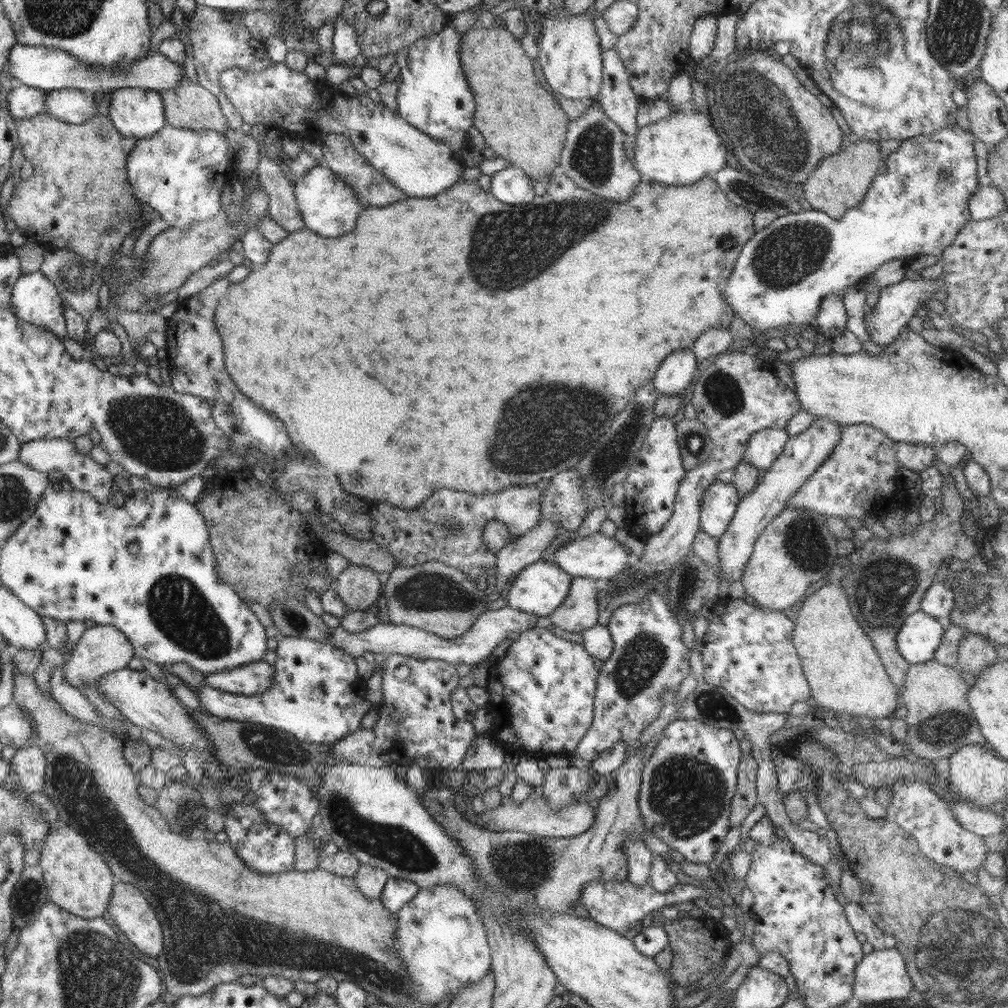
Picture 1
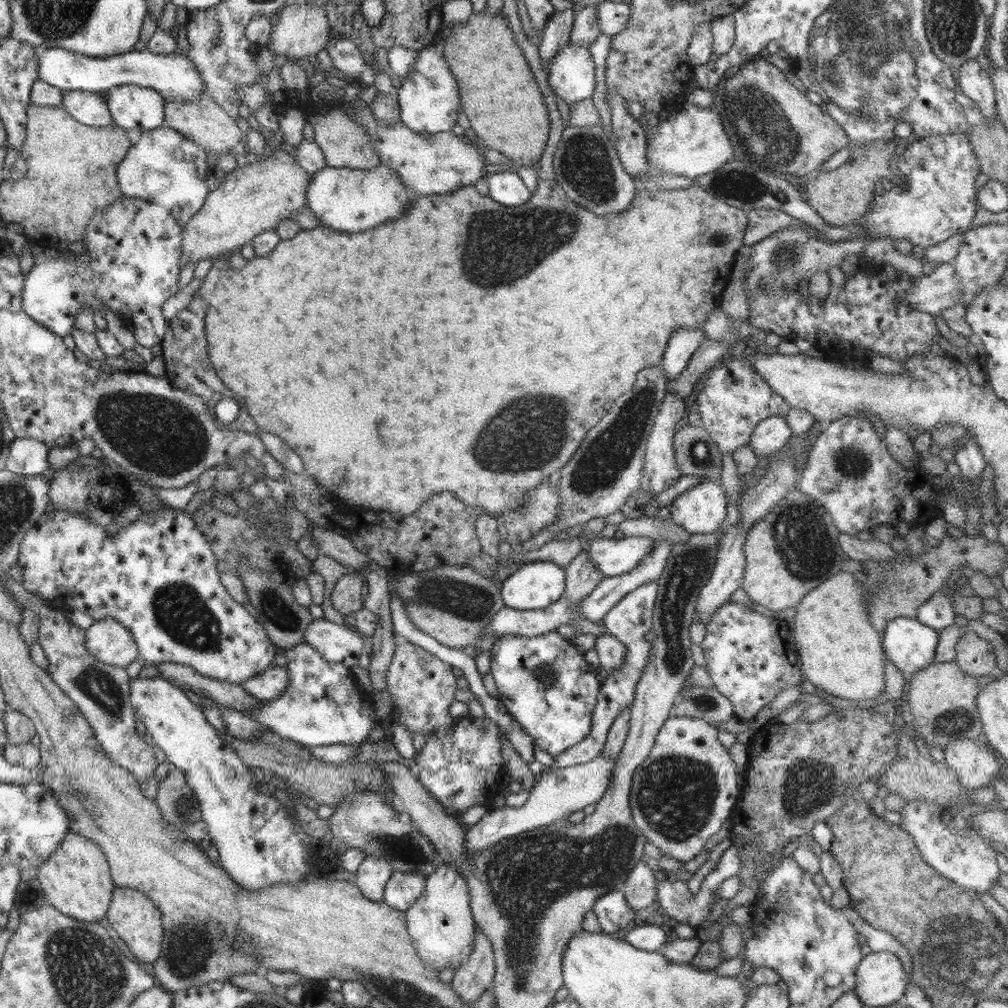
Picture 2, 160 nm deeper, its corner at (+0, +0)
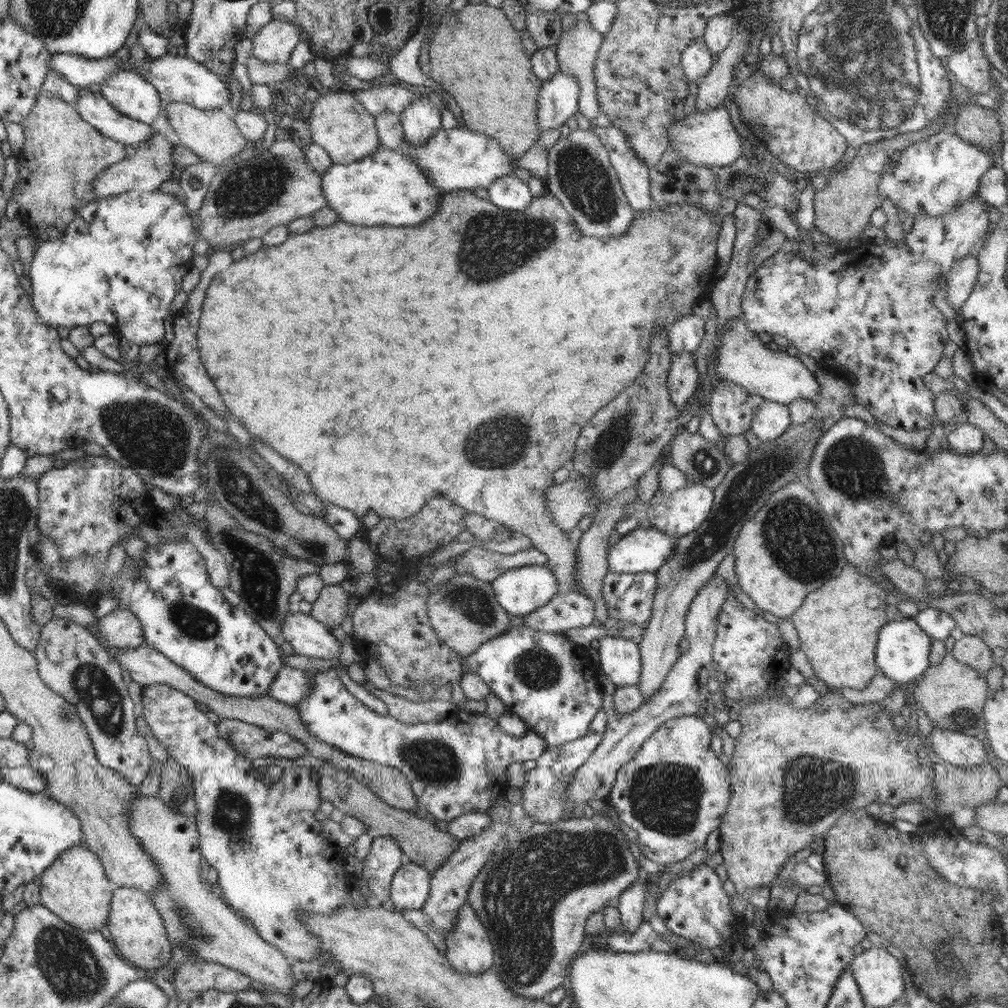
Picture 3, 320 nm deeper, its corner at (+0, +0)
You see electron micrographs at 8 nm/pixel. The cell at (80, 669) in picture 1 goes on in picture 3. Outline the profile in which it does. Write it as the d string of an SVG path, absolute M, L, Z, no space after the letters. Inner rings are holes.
M118 608L96 622L98 624L98 637L96 639L107 651L122 652L140 648L145 644L142 628L136 616L128 610Z

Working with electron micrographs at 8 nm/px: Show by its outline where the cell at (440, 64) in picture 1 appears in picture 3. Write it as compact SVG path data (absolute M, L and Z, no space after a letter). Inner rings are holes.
M417 94L410 106L399 114L403 139L410 145L420 146L426 143L442 128L441 111L428 96Z

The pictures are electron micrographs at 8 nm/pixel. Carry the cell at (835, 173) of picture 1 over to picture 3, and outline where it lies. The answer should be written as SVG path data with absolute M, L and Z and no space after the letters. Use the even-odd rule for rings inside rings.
M886 140L864 144L851 162L827 173L828 184L813 198L815 228L838 243L861 240L870 215L881 208L881 179L892 168L892 152L894 148Z

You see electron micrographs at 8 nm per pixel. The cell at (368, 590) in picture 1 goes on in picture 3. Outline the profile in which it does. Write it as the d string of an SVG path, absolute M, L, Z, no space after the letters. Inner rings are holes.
M325 585L314 604L309 616L332 630L333 626L341 625L348 616L348 600L350 593L338 585Z

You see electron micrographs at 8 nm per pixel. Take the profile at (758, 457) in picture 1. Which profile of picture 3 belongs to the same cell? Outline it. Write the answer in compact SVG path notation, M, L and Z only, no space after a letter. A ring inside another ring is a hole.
M764 401L752 417L750 430L760 441L769 441L777 439L791 423L787 405Z

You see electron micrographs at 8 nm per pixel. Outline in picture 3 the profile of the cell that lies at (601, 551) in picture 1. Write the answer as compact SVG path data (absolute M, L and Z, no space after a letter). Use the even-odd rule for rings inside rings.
M638 526L607 550L609 570L616 574L656 574L673 553L674 545L657 528Z

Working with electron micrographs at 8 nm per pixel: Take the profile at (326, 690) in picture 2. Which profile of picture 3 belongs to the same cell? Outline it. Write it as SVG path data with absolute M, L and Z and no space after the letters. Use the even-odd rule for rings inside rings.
M332 666L328 672L310 672L311 691L309 695L296 704L299 717L310 736L338 749L347 755L371 760L397 768L410 783L415 798L426 810L429 818L450 822L461 814L468 812L488 812L496 798L506 795L510 786L506 784L506 769L512 762L523 763L526 760L538 760L547 749L547 742L538 734L529 731L522 738L508 736L496 724L496 721L484 713L472 713L454 710L442 720L432 722L414 722L404 724L390 715L380 715L356 699L338 679L338 670Z

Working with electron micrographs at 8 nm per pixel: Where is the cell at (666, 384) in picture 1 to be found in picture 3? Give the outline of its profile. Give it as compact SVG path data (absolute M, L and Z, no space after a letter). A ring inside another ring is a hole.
M692 313L681 316L669 325L666 333L672 355L693 354L704 338L704 323L705 320L701 316Z

